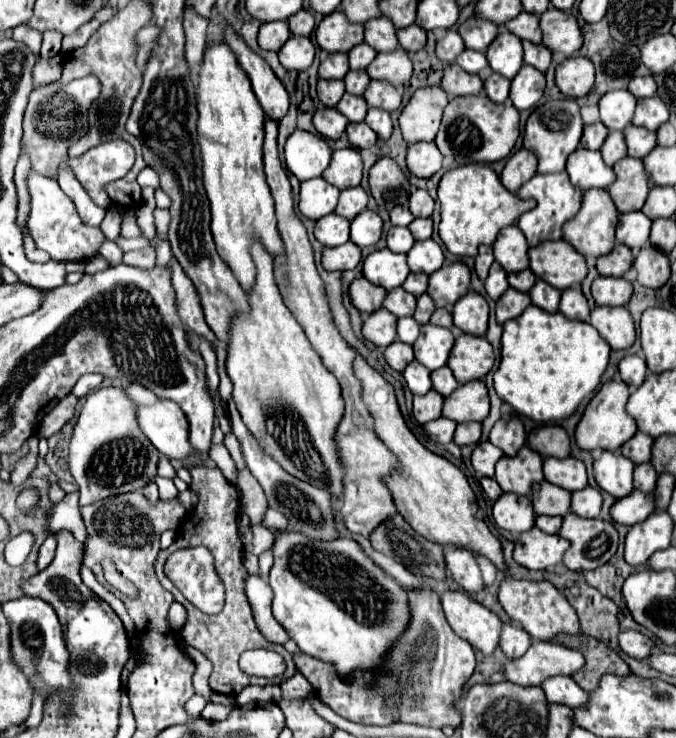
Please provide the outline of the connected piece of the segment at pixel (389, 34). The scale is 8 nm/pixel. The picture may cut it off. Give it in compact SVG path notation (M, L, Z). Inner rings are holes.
M387 16L373 18L365 22L365 42L371 44L377 52L391 52L399 46L397 42L397 30Z

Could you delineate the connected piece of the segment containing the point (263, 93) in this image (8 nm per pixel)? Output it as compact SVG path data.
M229 34L227 40L229 48L235 52L241 68L247 72L253 92L265 112L265 116L273 122L281 122L283 116L289 112L289 94L279 82L279 78L273 74L269 64L257 56L253 50L247 48L247 44L241 40L241 36Z

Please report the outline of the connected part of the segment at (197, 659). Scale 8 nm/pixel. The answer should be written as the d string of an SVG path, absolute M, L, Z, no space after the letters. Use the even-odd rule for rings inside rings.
M185 646L184 650L189 654L191 659L195 662L196 669L193 675L193 687L197 694L203 694L205 698L209 698L213 692L209 688L209 676L212 672L211 662L197 649L191 646Z

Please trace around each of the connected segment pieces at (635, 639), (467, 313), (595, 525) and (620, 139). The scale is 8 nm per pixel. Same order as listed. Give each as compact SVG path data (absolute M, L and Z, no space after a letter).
M621 630L619 632L619 646L623 652L627 652L629 656L639 658L639 660L645 660L653 650L651 638L647 638L645 634L641 634L637 630Z
M469 290L467 296L463 296L453 310L453 324L475 336L485 336L487 332L487 318L489 318L489 306L487 300L477 294L475 290Z
M569 512L563 516L559 534L571 542L569 552L563 556L569 570L595 570L617 552L617 530L613 522L601 518L587 520Z
M621 130L609 132L609 136L605 138L605 142L601 146L601 154L603 154L605 164L609 164L609 166L613 166L623 156L627 156L627 144L625 144L625 136Z

